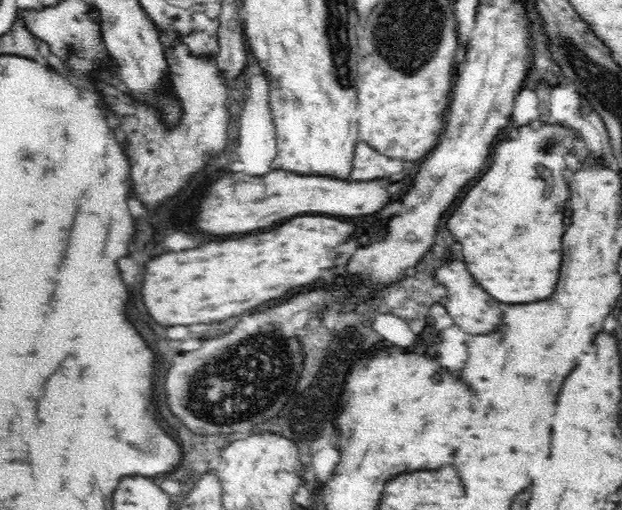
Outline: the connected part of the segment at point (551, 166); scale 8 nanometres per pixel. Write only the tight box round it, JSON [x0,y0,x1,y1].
[447,120,580,304]

